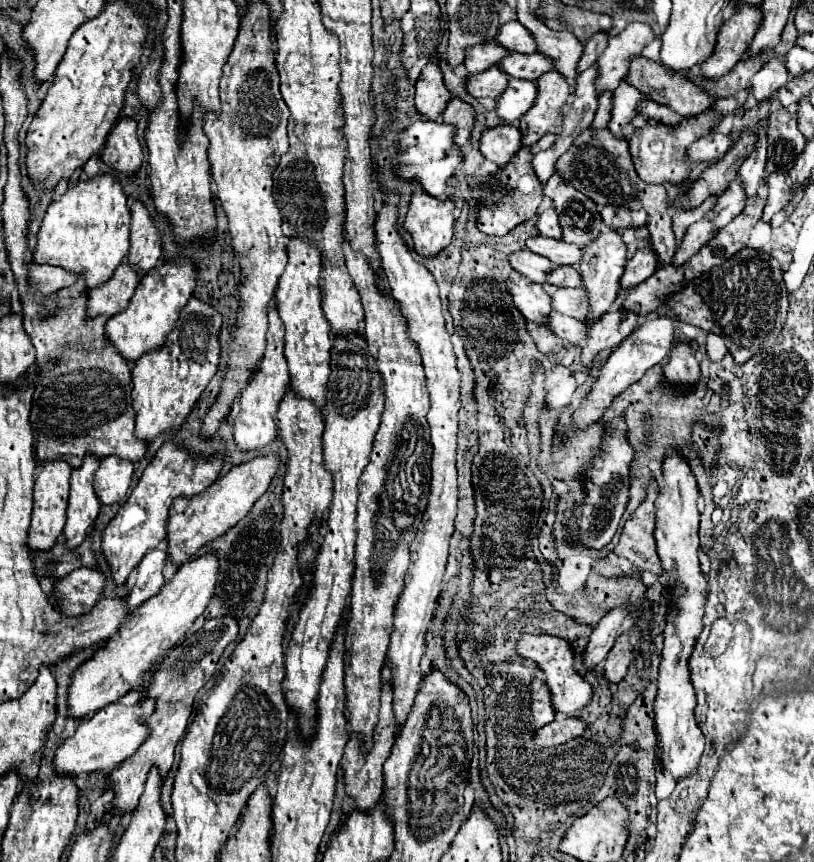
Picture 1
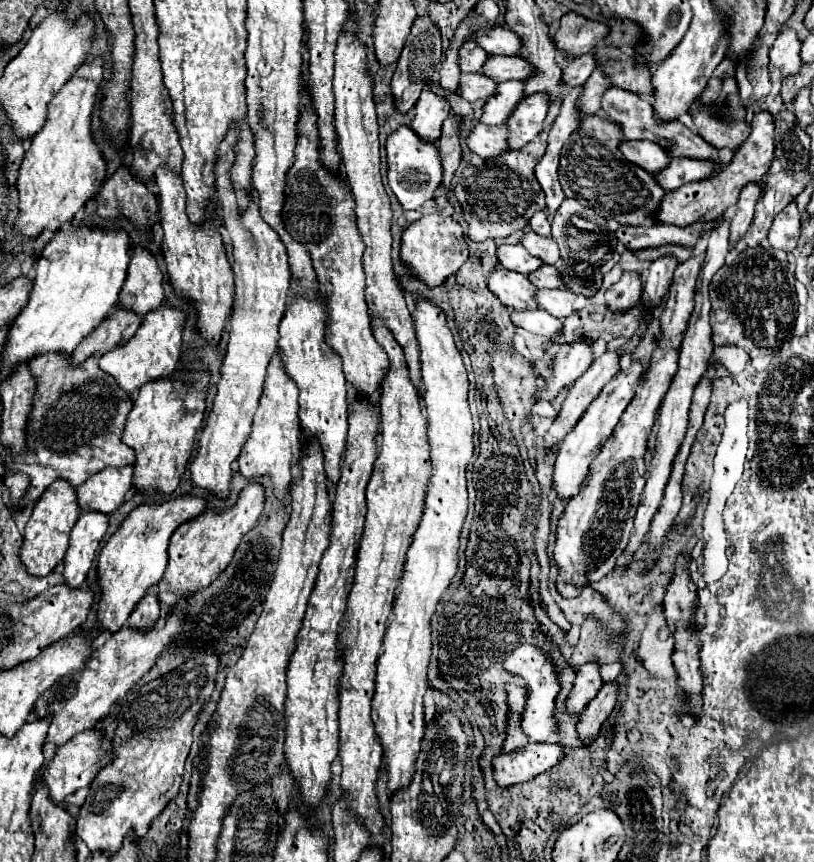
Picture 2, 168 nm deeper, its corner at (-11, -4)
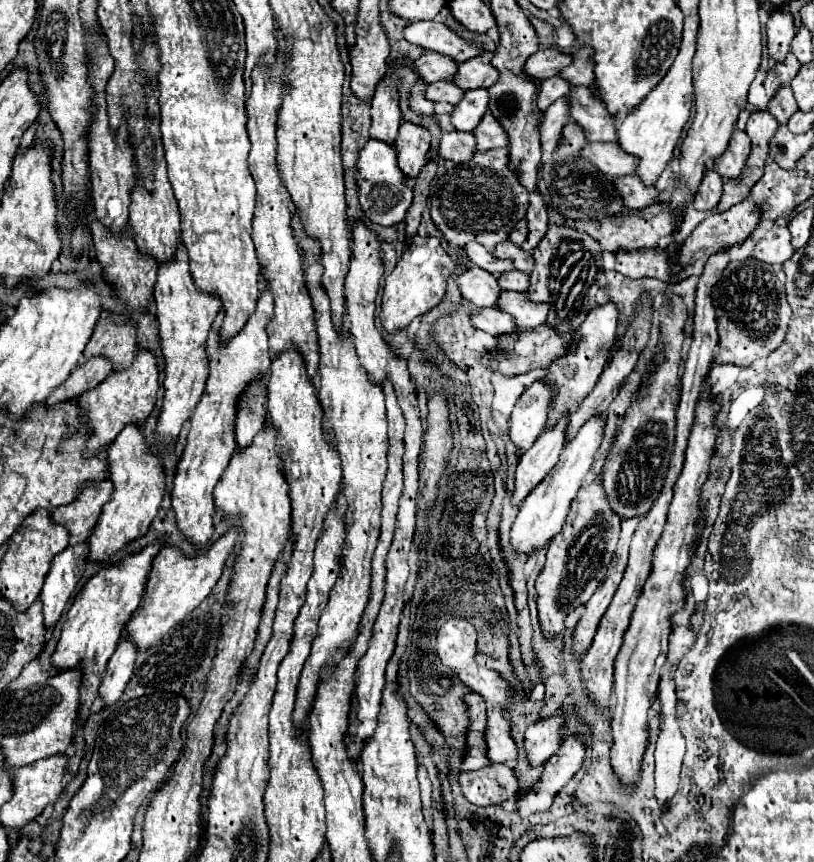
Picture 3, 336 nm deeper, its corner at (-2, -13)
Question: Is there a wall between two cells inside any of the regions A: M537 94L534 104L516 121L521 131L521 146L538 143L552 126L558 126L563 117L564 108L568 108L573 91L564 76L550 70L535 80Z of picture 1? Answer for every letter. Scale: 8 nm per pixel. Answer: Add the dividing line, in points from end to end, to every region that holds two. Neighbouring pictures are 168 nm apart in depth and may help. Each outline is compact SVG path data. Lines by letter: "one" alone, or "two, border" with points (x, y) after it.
A: one

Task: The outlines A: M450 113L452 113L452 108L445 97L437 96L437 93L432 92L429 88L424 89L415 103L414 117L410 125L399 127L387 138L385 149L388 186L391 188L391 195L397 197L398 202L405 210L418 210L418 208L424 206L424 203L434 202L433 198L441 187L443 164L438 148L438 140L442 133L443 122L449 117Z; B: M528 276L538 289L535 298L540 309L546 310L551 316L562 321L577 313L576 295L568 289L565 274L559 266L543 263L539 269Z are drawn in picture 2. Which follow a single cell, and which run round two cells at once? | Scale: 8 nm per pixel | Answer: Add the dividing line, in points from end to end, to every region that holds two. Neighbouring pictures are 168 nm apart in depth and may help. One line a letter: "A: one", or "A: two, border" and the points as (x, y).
A: two, border (410, 125), (423, 140), (432, 140), (437, 143)
B: two, border (538, 289), (553, 288), (567, 289)

